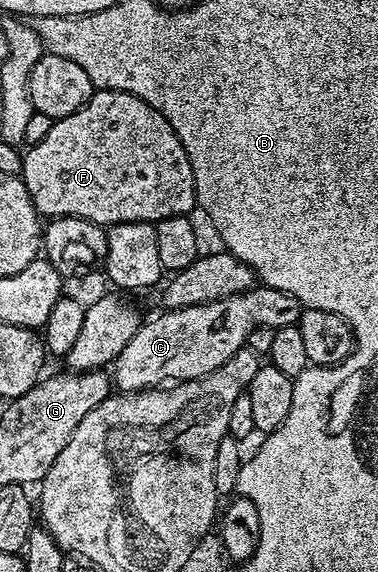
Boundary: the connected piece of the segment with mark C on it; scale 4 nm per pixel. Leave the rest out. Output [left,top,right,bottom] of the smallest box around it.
[111,285,303,394]

